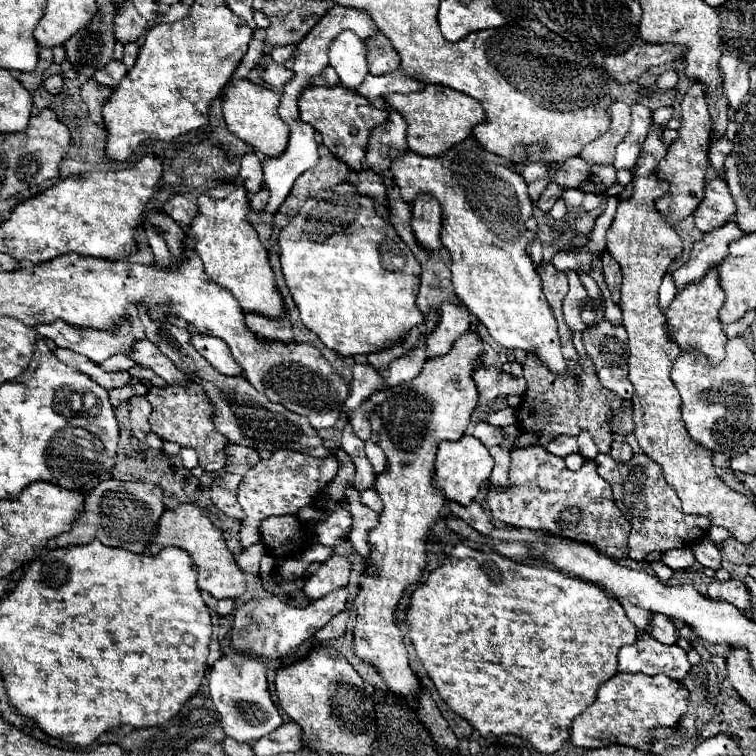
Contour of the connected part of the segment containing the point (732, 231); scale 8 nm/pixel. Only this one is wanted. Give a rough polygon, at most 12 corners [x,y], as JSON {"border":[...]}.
{"border":[[734,221],[694,243],[674,271],[676,287],[700,281],[722,263],[728,243],[744,237]]}

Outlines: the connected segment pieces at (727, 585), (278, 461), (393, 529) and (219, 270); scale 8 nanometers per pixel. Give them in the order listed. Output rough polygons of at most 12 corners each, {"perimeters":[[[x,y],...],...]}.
{"perimeters":[[[738,579],[712,581],[708,597],[740,611],[752,607],[746,585]],[[274,451],[238,485],[242,545],[260,521],[314,507],[338,461]],[[476,329],[380,409],[388,471],[354,599],[354,651],[412,707],[394,613],[446,501],[440,441],[478,407]],[[242,183],[198,197],[186,229],[206,275],[244,311],[284,299]]]}

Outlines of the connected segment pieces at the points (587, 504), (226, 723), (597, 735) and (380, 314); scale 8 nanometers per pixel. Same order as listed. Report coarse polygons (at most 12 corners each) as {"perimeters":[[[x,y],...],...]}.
{"perimeters":[[[542,447],[504,491],[494,519],[628,557],[630,523],[594,461],[578,471]],[[232,651],[208,675],[224,733],[258,741],[284,723],[266,663]],[[618,673],[574,719],[570,743],[650,753],[690,691],[666,675]],[[344,181],[278,237],[300,319],[346,357],[424,323],[420,263]]]}

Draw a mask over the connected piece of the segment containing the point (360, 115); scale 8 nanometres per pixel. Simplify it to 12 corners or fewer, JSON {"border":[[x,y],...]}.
{"border":[[342,85],[298,97],[300,119],[340,161],[362,169],[372,125],[386,109]]}

